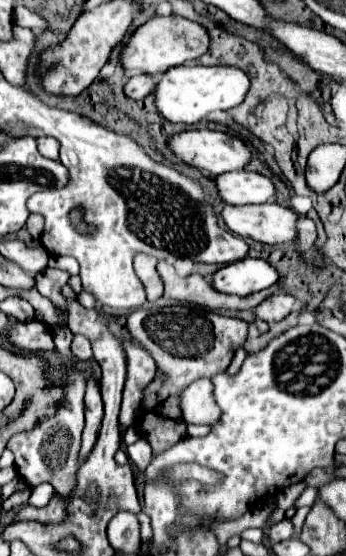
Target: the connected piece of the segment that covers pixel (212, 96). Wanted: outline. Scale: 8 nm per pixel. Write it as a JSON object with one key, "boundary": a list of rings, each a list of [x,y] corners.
{"boundary":[[[197,63],[171,67],[155,87],[155,105],[159,113],[173,123],[199,123],[215,111],[229,111],[241,105],[249,93],[249,77],[239,67],[205,67]]]}

